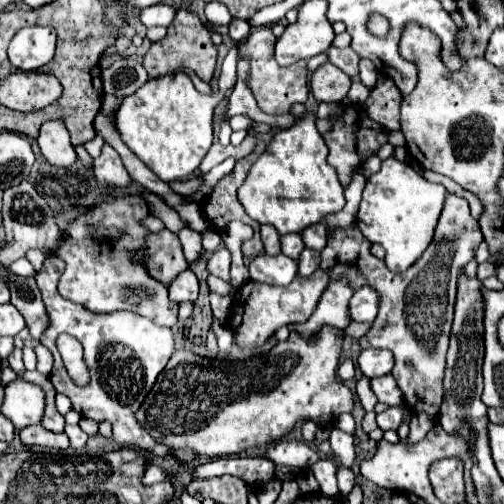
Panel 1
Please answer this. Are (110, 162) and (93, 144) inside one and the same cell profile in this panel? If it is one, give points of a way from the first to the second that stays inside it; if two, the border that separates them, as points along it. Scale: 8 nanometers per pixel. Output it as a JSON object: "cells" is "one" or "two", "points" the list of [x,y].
{"cells":"two","points":[[93,158],[98,158],[101,155],[101,150],[105,142]]}

